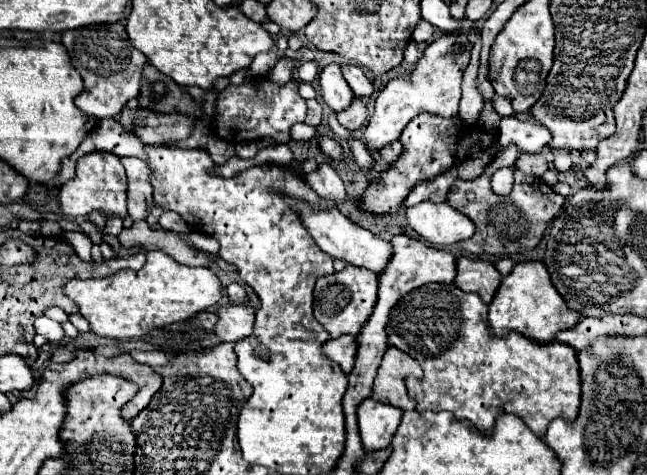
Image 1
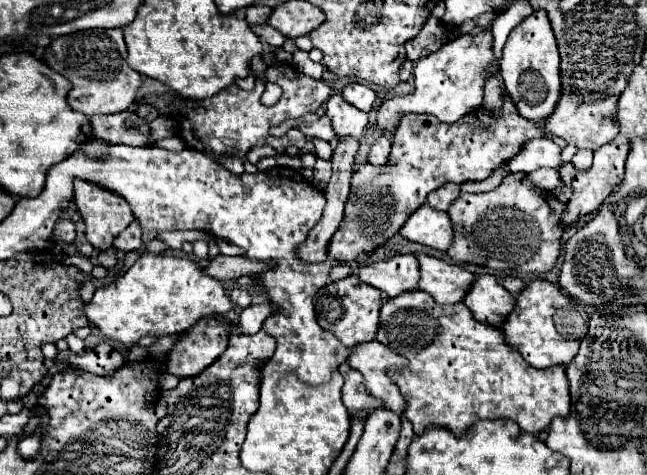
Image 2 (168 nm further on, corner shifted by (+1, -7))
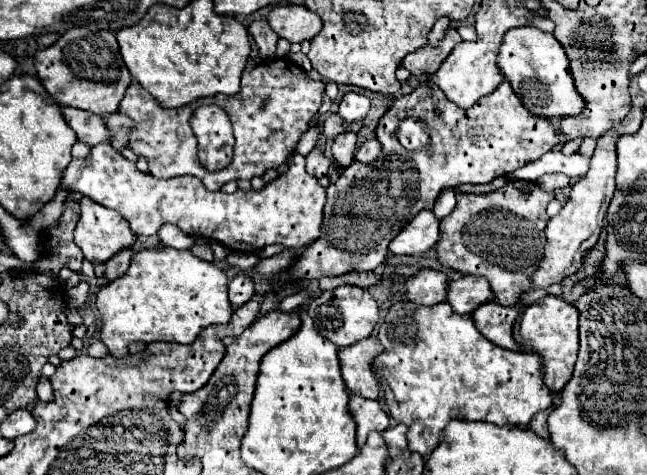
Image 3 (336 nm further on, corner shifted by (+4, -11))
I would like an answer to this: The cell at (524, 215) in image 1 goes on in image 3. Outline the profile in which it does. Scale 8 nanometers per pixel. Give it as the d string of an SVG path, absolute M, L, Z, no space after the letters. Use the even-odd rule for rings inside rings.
M513 180L507 182L503 188L491 192L491 194L457 194L457 206L455 210L441 220L441 234L435 244L437 260L445 268L451 268L461 274L475 274L485 276L495 292L495 298L501 306L513 306L517 304L519 296L529 290L531 274L537 270L541 258L543 258L543 246L545 246L545 226L547 226L547 204L555 198L553 192L545 192L533 182Z

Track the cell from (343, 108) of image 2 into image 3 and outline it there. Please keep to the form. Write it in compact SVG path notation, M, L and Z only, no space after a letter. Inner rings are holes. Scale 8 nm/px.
M345 132L345 136L337 136L337 138L333 140L331 152L333 152L335 162L337 162L341 168L347 168L347 166L353 162L355 146L357 146L357 134L353 134L353 132Z

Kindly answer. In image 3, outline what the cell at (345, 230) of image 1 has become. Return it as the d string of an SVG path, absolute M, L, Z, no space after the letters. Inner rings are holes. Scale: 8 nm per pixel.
M423 270L415 278L407 280L405 300L415 304L439 304L447 300L449 276L437 270Z

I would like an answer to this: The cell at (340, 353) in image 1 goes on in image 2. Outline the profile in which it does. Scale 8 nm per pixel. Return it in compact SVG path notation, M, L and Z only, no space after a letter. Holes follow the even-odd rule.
M348 362L342 364L344 372L344 388L342 388L342 402L348 408L348 412L354 416L358 410L366 410L368 414L376 408L380 408L380 400L372 400L372 396L362 390L362 376L358 370L350 368Z

